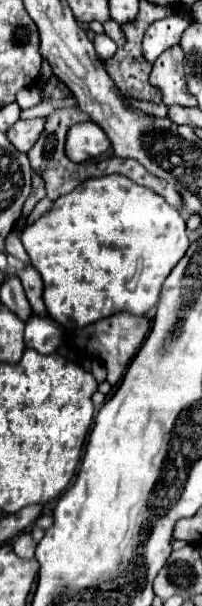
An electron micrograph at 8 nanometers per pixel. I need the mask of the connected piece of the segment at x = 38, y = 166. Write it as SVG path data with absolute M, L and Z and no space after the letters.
M60 107L60 109L54 109L50 115L44 117L46 119L46 127L42 131L42 135L38 137L38 141L34 143L34 147L28 151L28 159L30 159L30 165L36 173L40 173L46 181L46 191L48 191L48 197L54 201L58 199L60 195L66 195L70 193L74 187L78 187L80 181L84 179L90 179L90 177L102 177L102 175L110 175L110 173L120 173L120 175L126 175L128 179L132 179L134 183L138 185L144 185L144 187L150 187L154 189L158 195L162 195L164 199L168 199L168 203L172 207L180 207L182 199L180 195L174 191L172 185L168 185L166 181L150 175L148 171L142 169L140 163L136 163L134 159L120 159L120 157L110 157L110 159L102 159L100 163L72 163L68 161L68 157L64 155L64 139L66 139L66 131L74 125L74 123L82 123L82 121L88 121L90 117L80 111L78 107Z

